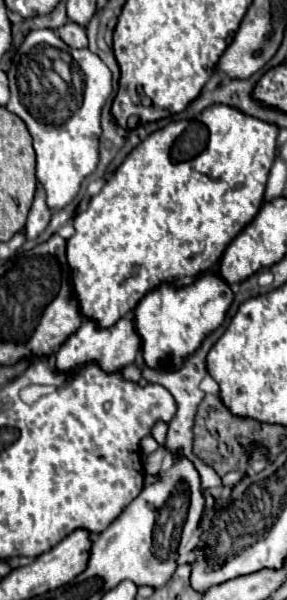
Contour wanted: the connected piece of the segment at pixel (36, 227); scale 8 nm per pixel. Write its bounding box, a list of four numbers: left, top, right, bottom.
[25,183,51,239]

